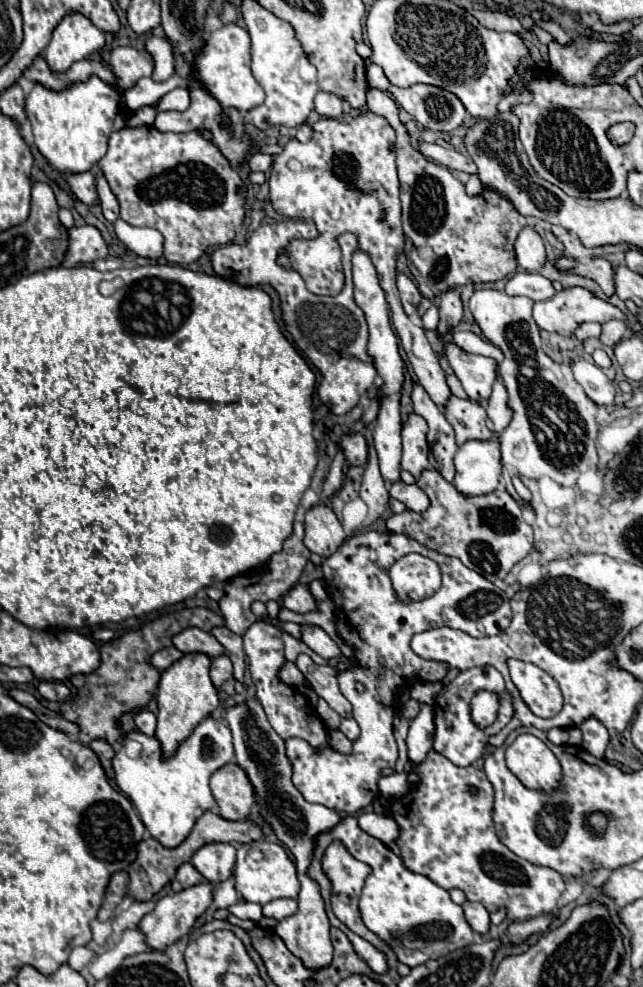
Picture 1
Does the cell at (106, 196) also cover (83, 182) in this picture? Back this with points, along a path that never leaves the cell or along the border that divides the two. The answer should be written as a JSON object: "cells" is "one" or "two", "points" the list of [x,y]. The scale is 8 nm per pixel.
{"cells":"two","points":[[94,171],[95,184],[99,195],[99,203]]}

